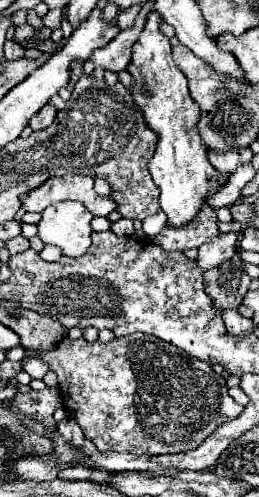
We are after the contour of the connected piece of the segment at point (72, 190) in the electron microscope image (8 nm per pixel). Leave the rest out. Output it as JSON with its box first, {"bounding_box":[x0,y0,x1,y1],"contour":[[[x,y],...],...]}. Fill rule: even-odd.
{"bounding_box":[21,175,117,217],"contour":[[[65,175],[57,179],[49,179],[49,183],[43,183],[41,187],[29,191],[29,195],[21,197],[21,207],[25,211],[41,213],[45,207],[75,199],[81,201],[93,215],[107,217],[117,205],[109,197],[99,197],[93,189],[93,179],[83,175]]]}

